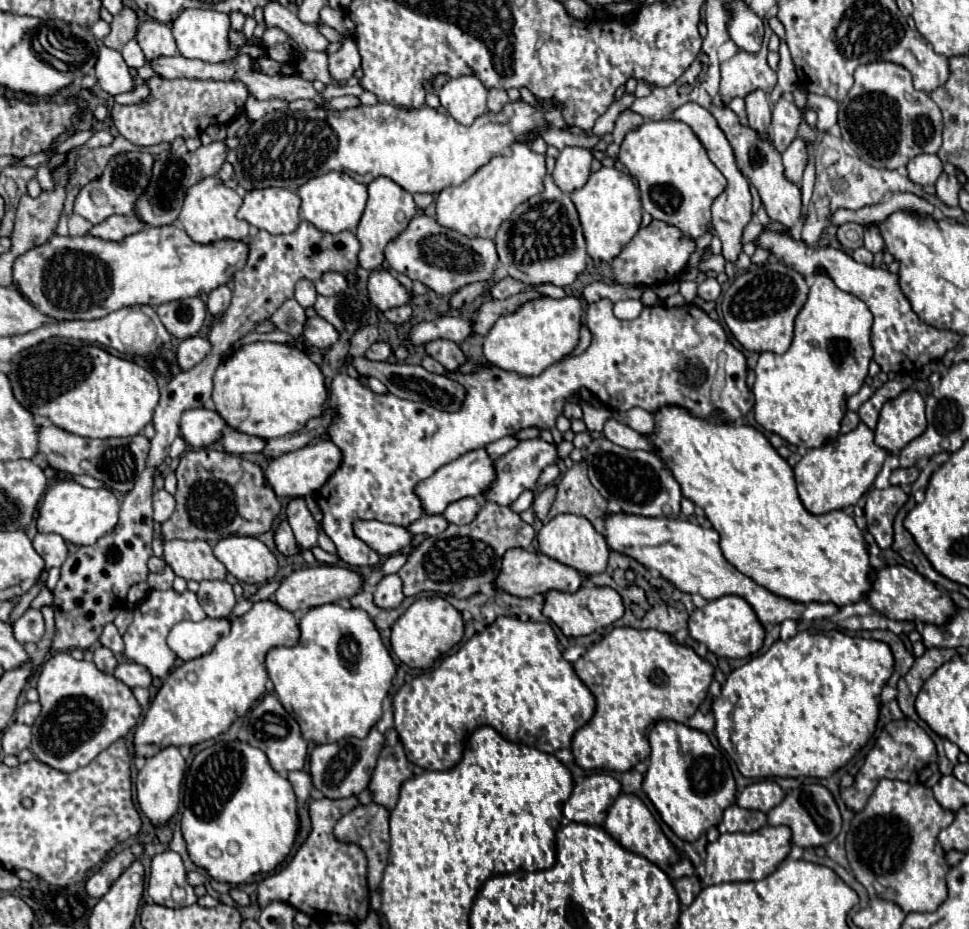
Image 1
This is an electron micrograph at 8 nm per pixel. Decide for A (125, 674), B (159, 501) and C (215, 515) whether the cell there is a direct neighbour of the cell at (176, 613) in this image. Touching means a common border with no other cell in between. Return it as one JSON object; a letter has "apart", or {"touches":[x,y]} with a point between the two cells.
{"A":{"touches":[141,665]},"B":"apart","C":"apart"}

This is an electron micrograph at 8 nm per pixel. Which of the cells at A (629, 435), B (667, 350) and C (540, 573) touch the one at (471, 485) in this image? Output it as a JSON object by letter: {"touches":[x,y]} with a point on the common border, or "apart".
{"A":"apart","B":{"touches":[434,472]},"C":"apart"}

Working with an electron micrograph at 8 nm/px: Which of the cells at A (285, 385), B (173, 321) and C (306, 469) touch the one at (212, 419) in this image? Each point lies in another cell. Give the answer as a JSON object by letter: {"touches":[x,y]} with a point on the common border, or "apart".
{"A":{"touches":[221,417]},"B":"apart","C":"apart"}

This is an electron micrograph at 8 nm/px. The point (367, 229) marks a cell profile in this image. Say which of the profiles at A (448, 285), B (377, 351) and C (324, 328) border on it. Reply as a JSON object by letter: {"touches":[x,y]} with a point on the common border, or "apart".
{"A":{"touches":[396,236]},"B":"apart","C":"apart"}

